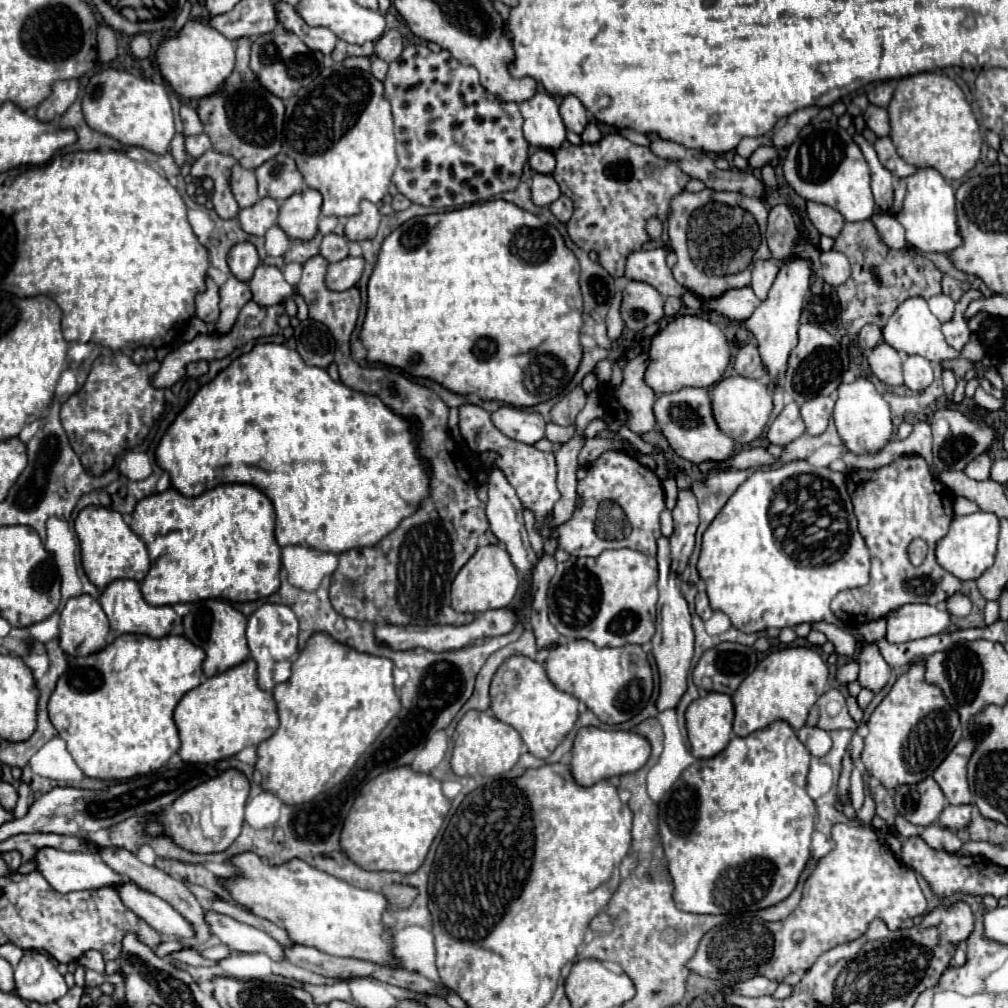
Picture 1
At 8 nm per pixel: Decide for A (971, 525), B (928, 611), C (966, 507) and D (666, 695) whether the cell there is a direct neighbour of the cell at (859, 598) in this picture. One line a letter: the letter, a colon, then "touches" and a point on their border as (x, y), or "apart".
A: touches (935, 553)
B: touches (911, 603)
C: touches (953, 506)
D: apart

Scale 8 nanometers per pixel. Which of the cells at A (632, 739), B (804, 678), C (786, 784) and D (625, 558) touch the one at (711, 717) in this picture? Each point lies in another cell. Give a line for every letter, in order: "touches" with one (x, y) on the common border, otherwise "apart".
A: apart
B: touches (733, 715)
C: touches (717, 753)
D: apart

